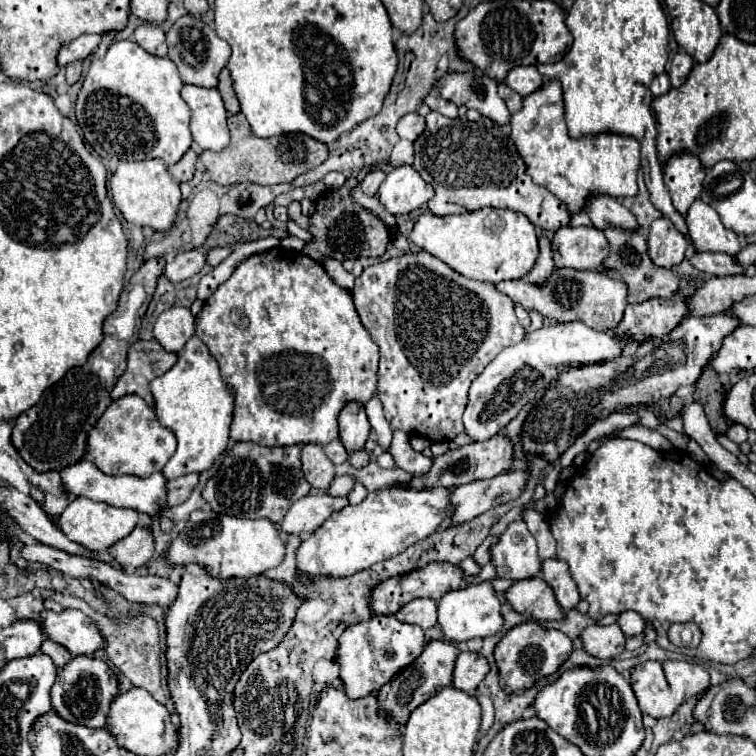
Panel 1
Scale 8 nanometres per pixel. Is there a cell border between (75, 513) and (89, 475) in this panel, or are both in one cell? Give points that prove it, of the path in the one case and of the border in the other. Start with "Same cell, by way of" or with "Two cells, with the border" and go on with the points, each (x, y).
Two cells, with the border (71, 498), (87, 497), (87, 499), (107, 503), (107, 505), (113, 505), (113, 507), (133, 508), (142, 516)

